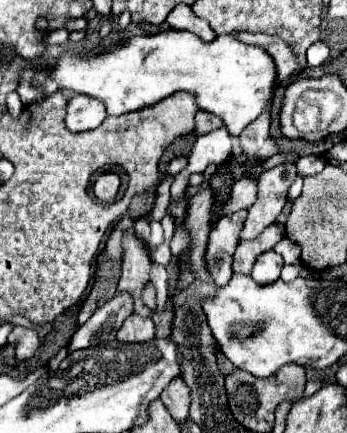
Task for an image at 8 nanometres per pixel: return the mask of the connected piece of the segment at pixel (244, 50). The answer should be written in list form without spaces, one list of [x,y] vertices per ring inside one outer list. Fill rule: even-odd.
[[[170,29],[132,37],[108,53],[90,51],[86,55],[76,55],[66,51],[58,65],[50,69],[50,75],[46,71],[36,75],[36,87],[44,89],[48,95],[58,89],[92,95],[106,103],[108,115],[138,111],[172,93],[190,91],[196,95],[202,111],[218,115],[226,123],[230,135],[240,135],[242,129],[272,103],[276,65],[266,49],[248,45],[234,35],[220,35],[212,43],[200,43],[200,39],[188,31]]]

